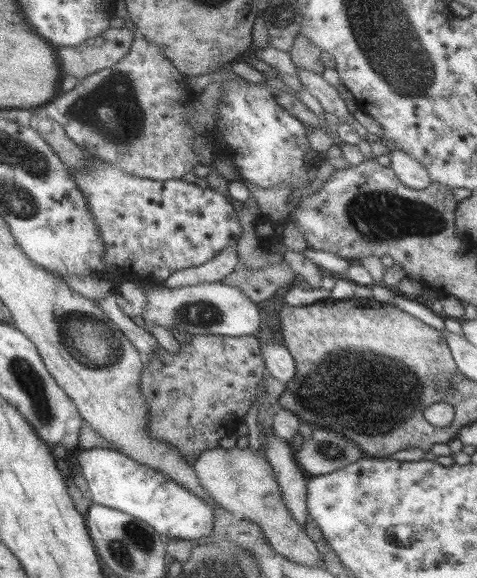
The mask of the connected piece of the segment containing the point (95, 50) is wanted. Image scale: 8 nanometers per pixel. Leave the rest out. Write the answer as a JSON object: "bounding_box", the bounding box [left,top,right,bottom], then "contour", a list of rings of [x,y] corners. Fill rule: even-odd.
{"bounding_box":[55,28,133,81],"contour":[[[108,28],[78,46],[55,48],[60,76],[70,75],[79,81],[88,74],[116,64],[122,56],[126,56],[132,44],[133,30],[130,29]]]}

